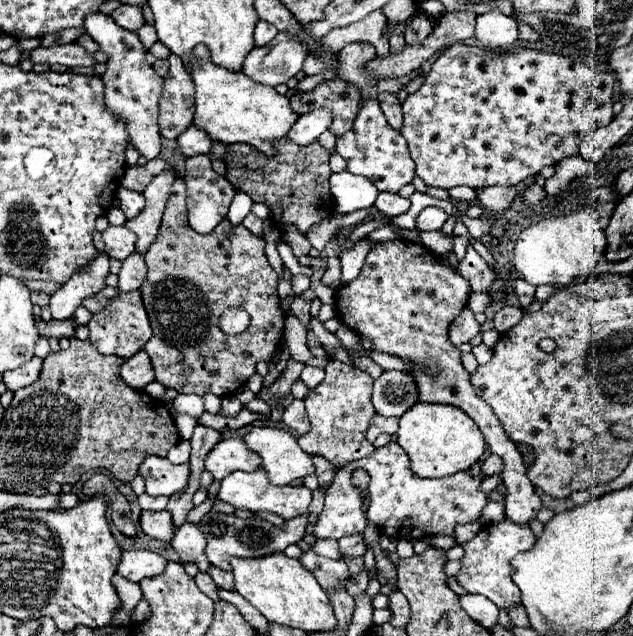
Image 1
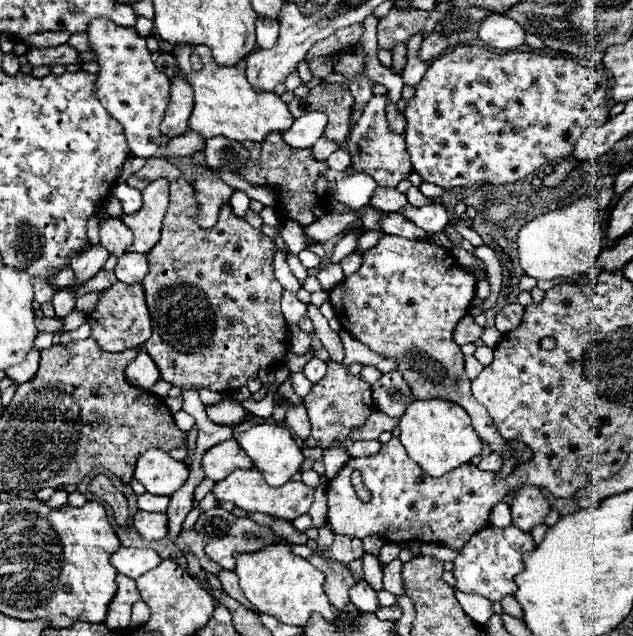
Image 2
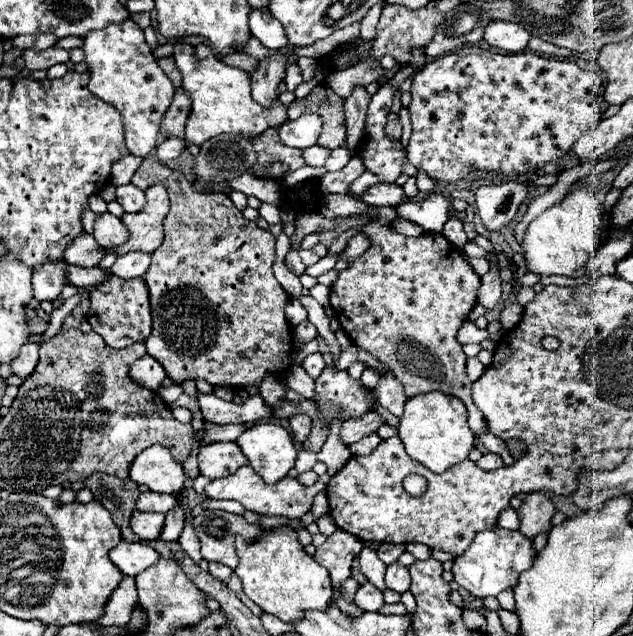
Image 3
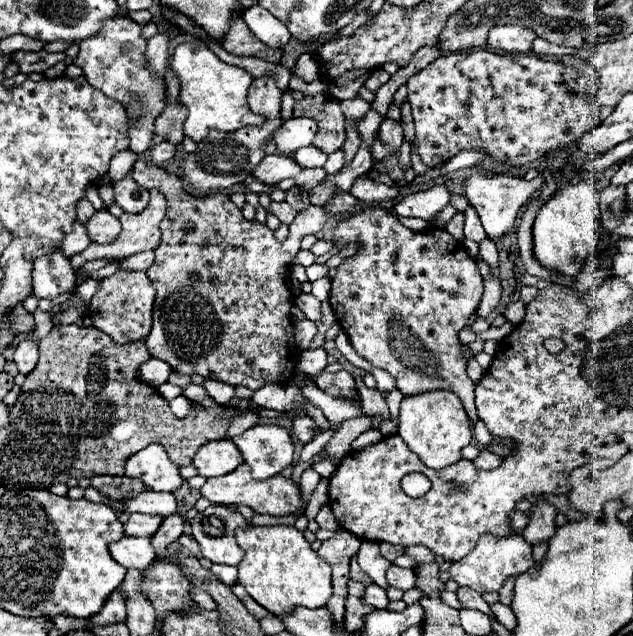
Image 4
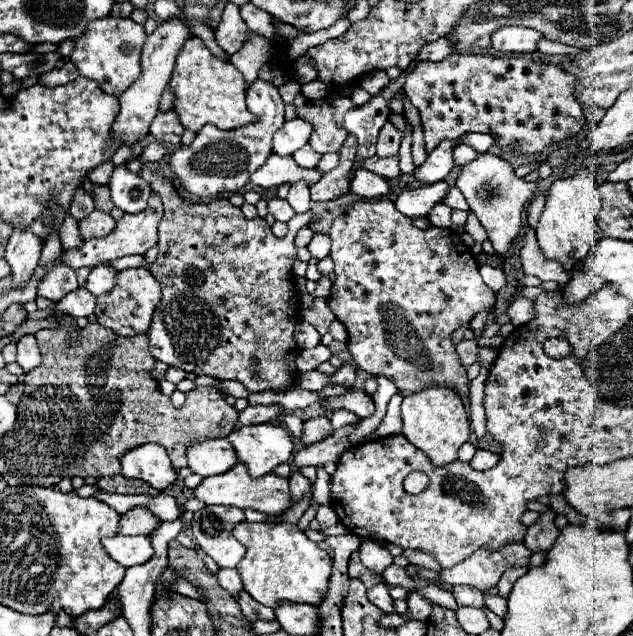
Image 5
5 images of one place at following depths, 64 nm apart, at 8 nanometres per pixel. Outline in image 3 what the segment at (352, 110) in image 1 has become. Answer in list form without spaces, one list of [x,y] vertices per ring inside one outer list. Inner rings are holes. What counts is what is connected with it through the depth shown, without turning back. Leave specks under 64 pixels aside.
[[[316,86],[306,98],[306,104],[310,104],[310,112],[322,116],[322,132],[318,144],[326,150],[344,146],[344,100],[338,98],[328,86]]]

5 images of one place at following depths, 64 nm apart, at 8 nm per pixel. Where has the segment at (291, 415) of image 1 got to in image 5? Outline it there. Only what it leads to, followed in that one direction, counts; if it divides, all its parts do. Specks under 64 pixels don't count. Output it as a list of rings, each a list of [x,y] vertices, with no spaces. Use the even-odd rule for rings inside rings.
[[[322,416],[322,418],[312,418],[312,420],[306,420],[304,422],[304,436],[302,436],[302,442],[304,444],[314,444],[314,442],[320,442],[324,440],[326,436],[332,436],[332,422],[330,418]]]

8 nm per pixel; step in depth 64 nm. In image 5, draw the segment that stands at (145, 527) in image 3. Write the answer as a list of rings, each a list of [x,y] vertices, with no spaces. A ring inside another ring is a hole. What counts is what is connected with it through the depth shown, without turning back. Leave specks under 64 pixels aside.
[[[132,508],[120,516],[120,534],[148,534],[156,528],[156,516],[146,508]]]

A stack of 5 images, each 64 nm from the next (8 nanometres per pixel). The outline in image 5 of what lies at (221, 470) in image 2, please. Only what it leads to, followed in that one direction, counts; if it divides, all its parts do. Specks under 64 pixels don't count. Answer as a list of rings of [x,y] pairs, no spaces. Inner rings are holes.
[[[208,438],[194,442],[192,446],[188,446],[186,456],[192,472],[200,474],[202,478],[222,474],[238,462],[236,452],[226,438]]]

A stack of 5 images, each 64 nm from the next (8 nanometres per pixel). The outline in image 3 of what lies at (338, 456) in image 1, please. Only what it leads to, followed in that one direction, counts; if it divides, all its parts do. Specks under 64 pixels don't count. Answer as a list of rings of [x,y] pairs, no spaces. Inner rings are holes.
[[[326,366],[316,378],[314,400],[318,402],[322,418],[328,424],[340,410],[344,412],[344,420],[360,418],[368,412],[368,400],[360,382],[352,380],[346,370],[336,370],[334,366]],[[372,434],[372,436],[366,436],[366,438],[360,440],[360,442],[350,444],[348,448],[350,448],[352,454],[368,454],[368,452],[372,452],[378,444],[380,444],[380,438],[378,438],[376,434]]]

